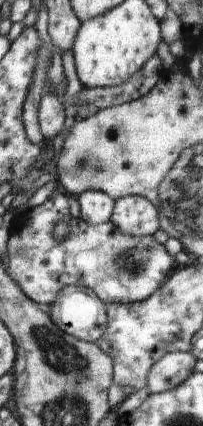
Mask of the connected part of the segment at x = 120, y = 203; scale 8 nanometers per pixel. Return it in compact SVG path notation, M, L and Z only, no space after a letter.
M143 196L116 199L110 222L132 236L152 236L159 229L157 209Z

